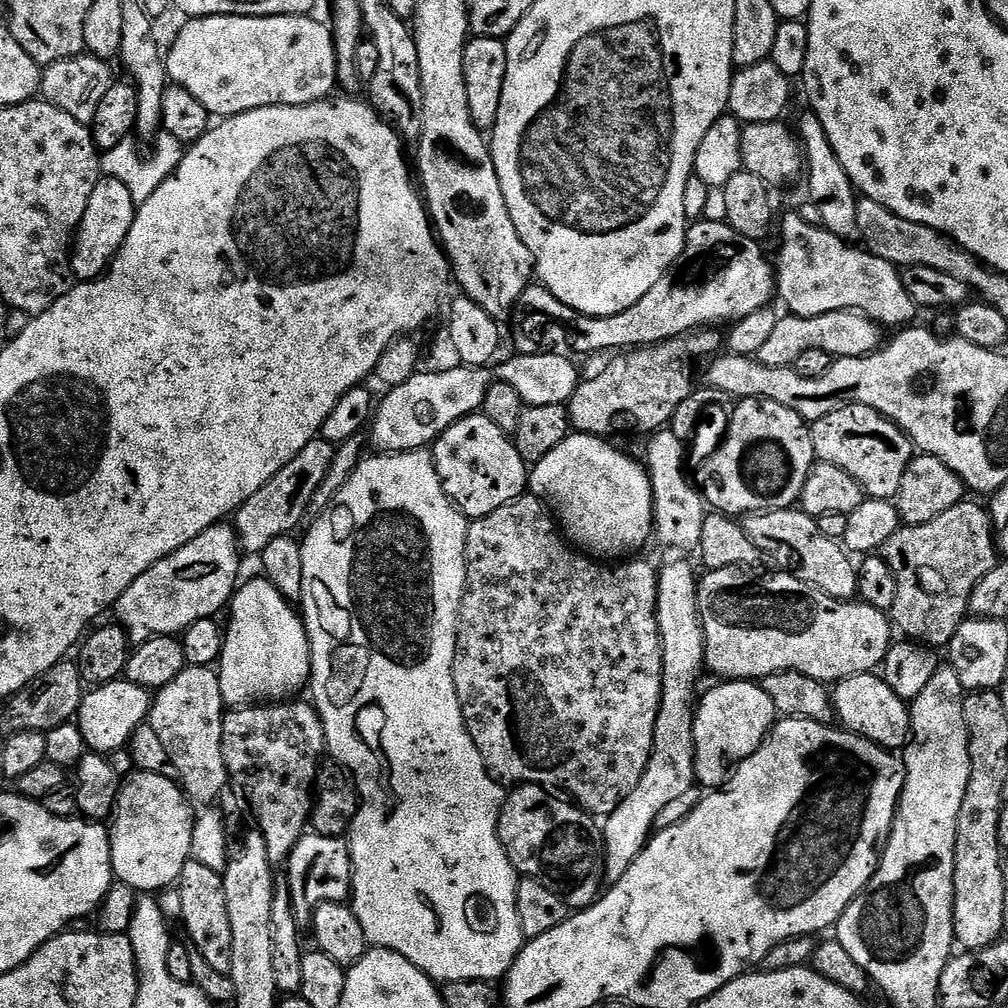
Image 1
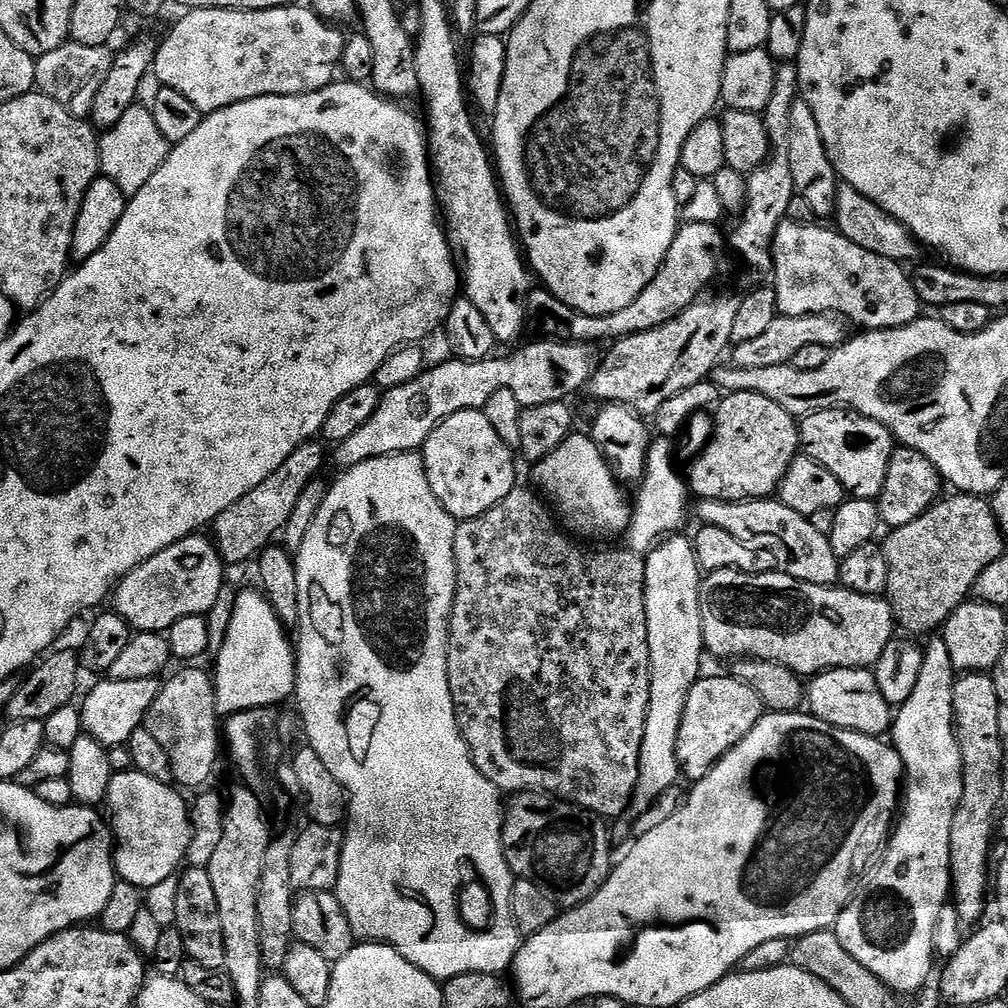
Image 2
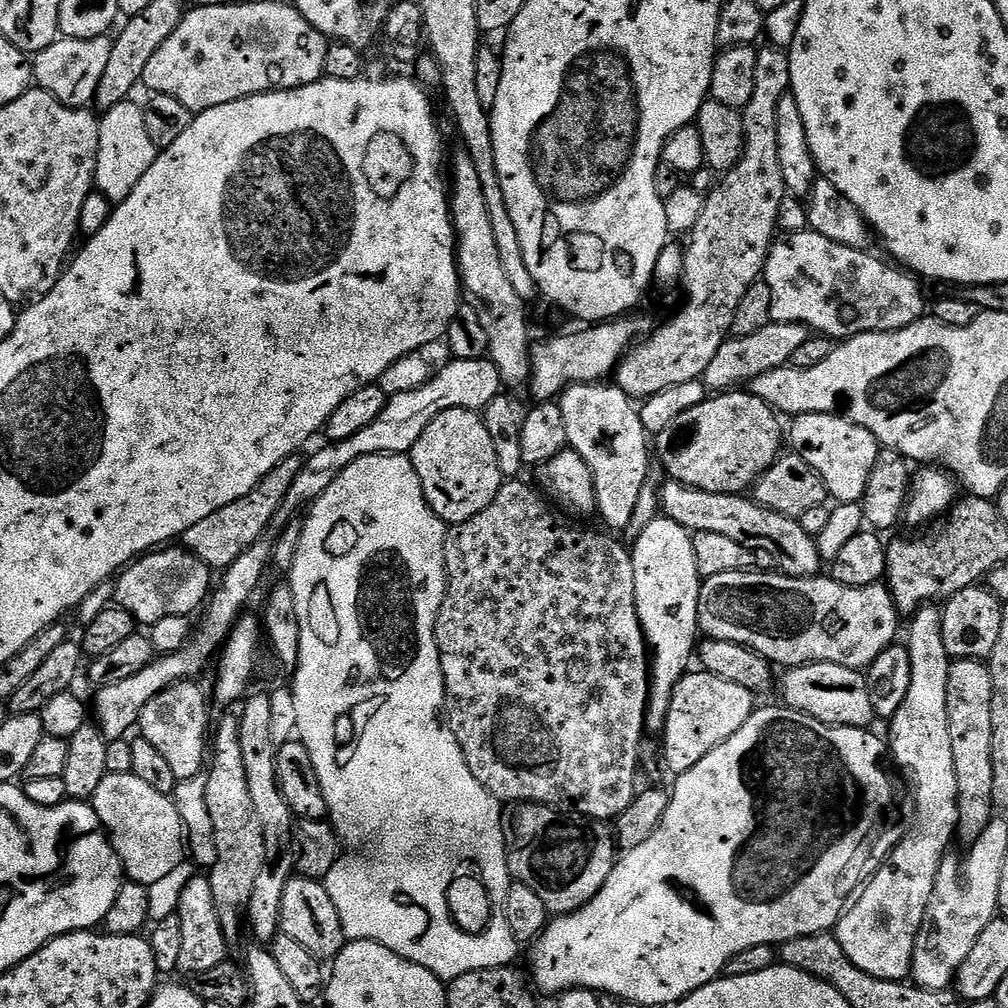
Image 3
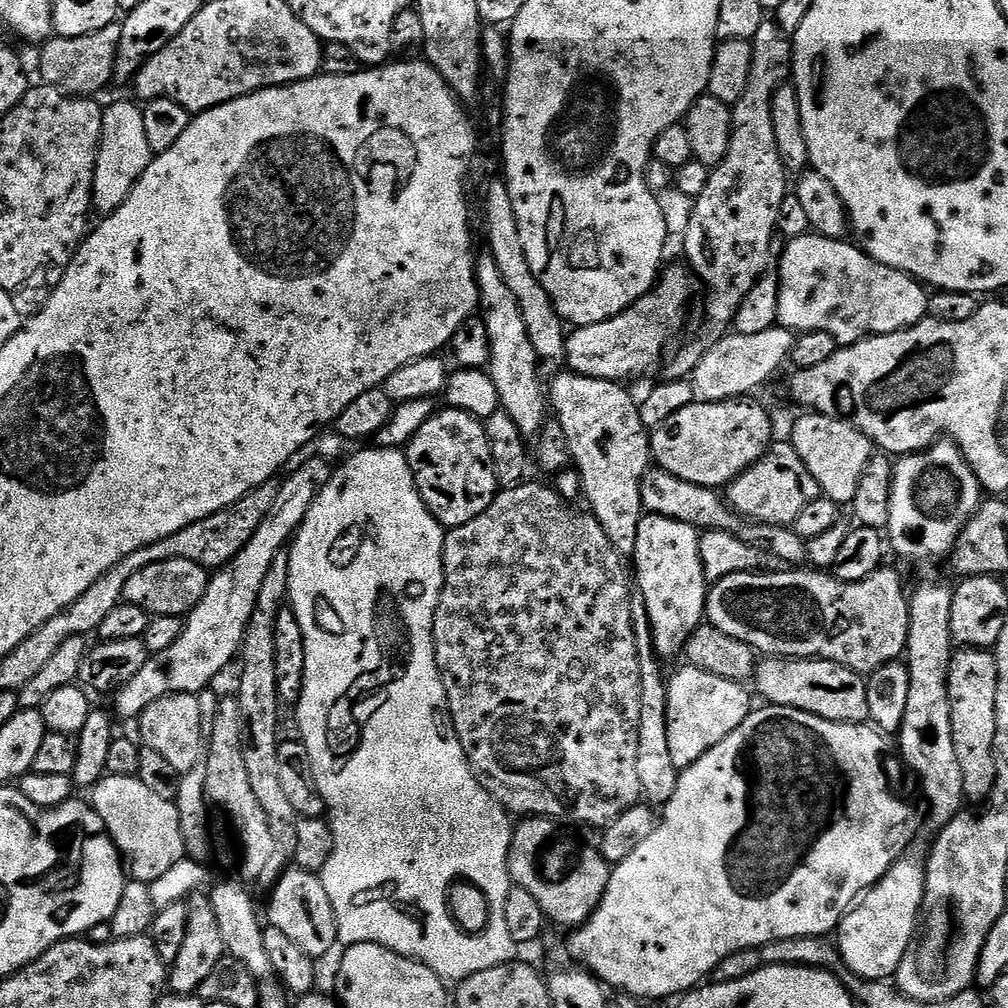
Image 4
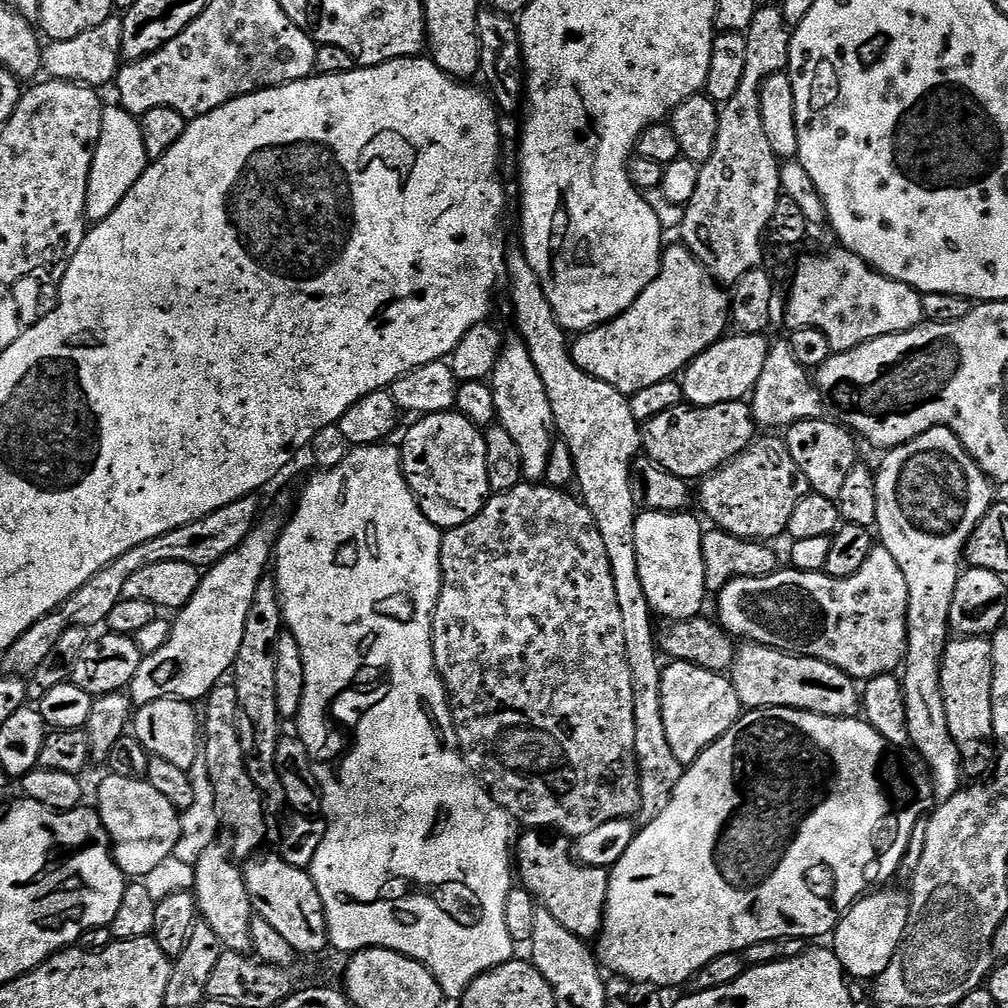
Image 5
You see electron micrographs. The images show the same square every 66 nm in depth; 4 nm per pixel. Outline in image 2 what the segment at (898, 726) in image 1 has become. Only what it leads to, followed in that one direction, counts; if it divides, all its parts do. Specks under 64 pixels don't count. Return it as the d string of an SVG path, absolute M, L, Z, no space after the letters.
M832 668L829 672L817 672L806 684L806 708L811 715L836 728L861 732L867 736L883 737L891 729L894 719L893 706L879 692L875 675L866 668Z

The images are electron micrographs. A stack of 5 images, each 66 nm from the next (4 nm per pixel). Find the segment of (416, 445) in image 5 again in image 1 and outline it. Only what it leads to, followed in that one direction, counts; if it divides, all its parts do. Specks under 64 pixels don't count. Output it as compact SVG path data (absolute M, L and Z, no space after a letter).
M473 414L454 422L436 439L431 453L446 495L465 516L472 520L488 516L498 506L509 504L511 500L525 495L528 487L529 465L525 464L522 454L518 454L513 437L503 432L488 416Z

